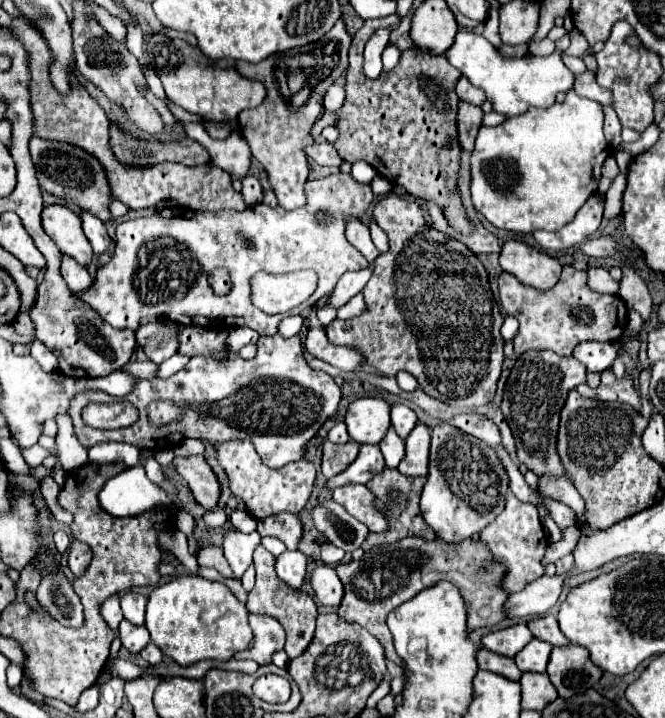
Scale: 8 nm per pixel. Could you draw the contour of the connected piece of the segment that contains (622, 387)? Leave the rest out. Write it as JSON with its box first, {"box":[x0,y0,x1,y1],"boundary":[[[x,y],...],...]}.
{"box":[576,369,642,411],"boundary":[[[606,369],[602,371],[602,381],[596,389],[590,389],[588,385],[578,385],[576,391],[582,395],[582,397],[588,397],[588,399],[596,399],[596,401],[620,401],[620,403],[630,403],[636,411],[640,411],[642,403],[640,403],[640,397],[634,389],[634,381],[630,375],[624,375],[622,379],[616,379],[614,377],[614,371],[612,369]]]}

